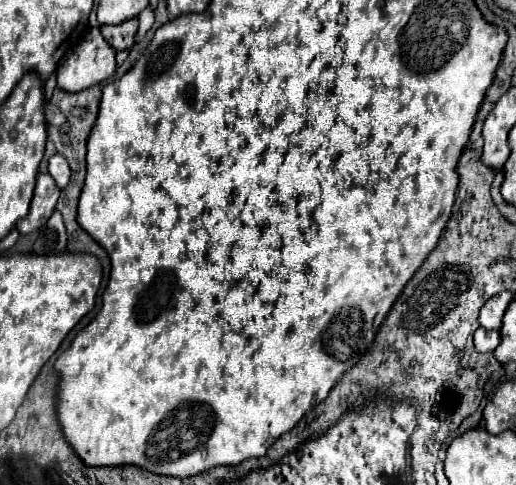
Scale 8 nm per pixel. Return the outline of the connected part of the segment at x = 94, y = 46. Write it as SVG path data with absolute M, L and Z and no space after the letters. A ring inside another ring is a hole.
M90 29L82 39L82 43L74 49L74 53L70 53L58 65L58 87L70 93L78 93L110 79L114 71L116 71L116 51L104 41L104 37L100 35L100 29Z

